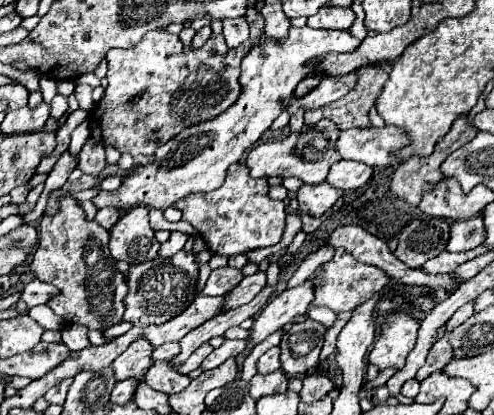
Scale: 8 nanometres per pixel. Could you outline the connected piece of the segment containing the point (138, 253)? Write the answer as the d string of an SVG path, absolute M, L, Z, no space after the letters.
M137 206L129 210L111 230L109 252L115 260L123 260L127 264L139 264L145 260L153 260L159 250L159 242L155 238L153 228L149 226L147 208Z

